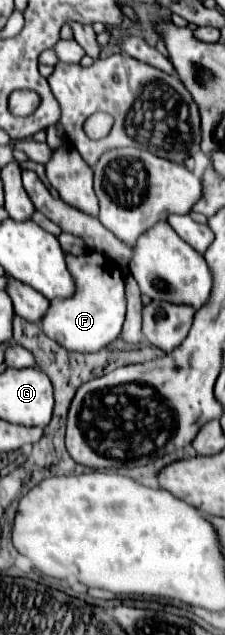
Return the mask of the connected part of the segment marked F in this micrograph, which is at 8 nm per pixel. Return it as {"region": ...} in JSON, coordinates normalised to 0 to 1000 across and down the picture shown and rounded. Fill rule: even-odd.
{"region":[[[396,395],[360,405],[298,402],[298,414],[342,446],[342,465],[280,474],[227,474],[209,499],[191,499],[182,506],[191,521],[209,524],[209,531],[244,534],[262,543],[316,553],[413,556],[476,546],[538,524],[564,480],[547,430],[529,417],[511,417],[511,411],[422,395]]]}

